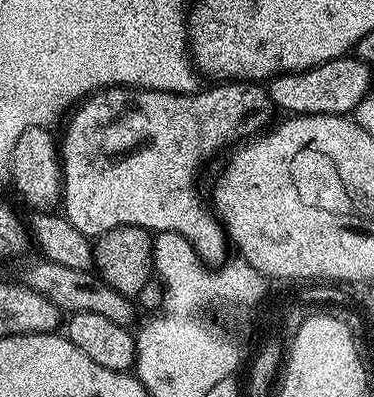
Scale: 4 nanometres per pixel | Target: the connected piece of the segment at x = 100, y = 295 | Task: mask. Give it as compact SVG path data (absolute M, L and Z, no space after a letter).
M37 257L34 263L22 269L19 279L25 286L35 289L35 293L43 293L43 297L47 297L47 301L51 301L63 313L99 313L99 317L107 317L107 321L115 321L115 325L129 327L132 324L134 300L111 289L92 270L70 269L68 265Z

